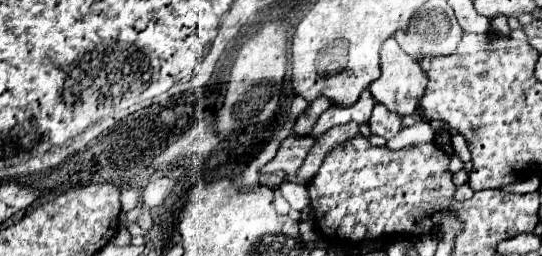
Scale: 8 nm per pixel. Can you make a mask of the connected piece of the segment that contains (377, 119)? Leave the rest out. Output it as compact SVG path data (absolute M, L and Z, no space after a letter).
M375 104L373 114L369 118L369 128L371 128L373 134L389 140L389 138L393 138L403 128L401 120L403 120L401 114L391 112L385 106L381 106L381 104Z

